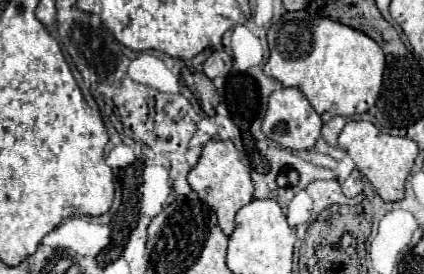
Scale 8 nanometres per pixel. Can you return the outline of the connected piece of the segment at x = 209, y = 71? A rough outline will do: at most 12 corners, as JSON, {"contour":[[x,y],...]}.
{"contour":[[222,49],[204,61],[210,79],[232,71],[232,57]]}

